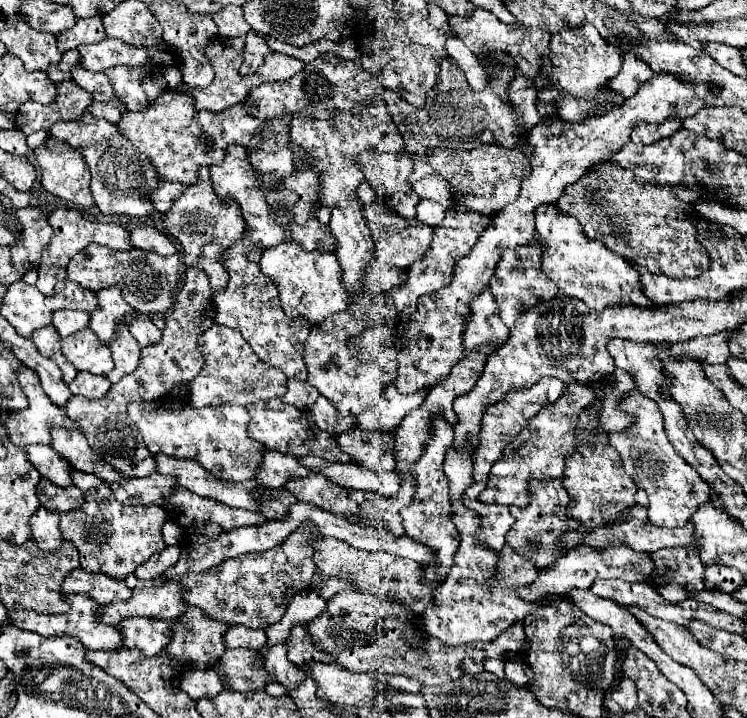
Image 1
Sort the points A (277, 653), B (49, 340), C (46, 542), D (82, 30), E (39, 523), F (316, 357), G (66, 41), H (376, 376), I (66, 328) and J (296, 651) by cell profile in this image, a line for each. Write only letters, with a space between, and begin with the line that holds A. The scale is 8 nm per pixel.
A
B
C E
D G
F H
I
J

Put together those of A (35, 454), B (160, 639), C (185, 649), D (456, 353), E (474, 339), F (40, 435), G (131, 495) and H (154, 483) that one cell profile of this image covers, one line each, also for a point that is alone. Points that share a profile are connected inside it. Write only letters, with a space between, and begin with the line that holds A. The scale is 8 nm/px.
A
B
C
D
E
F
G H

